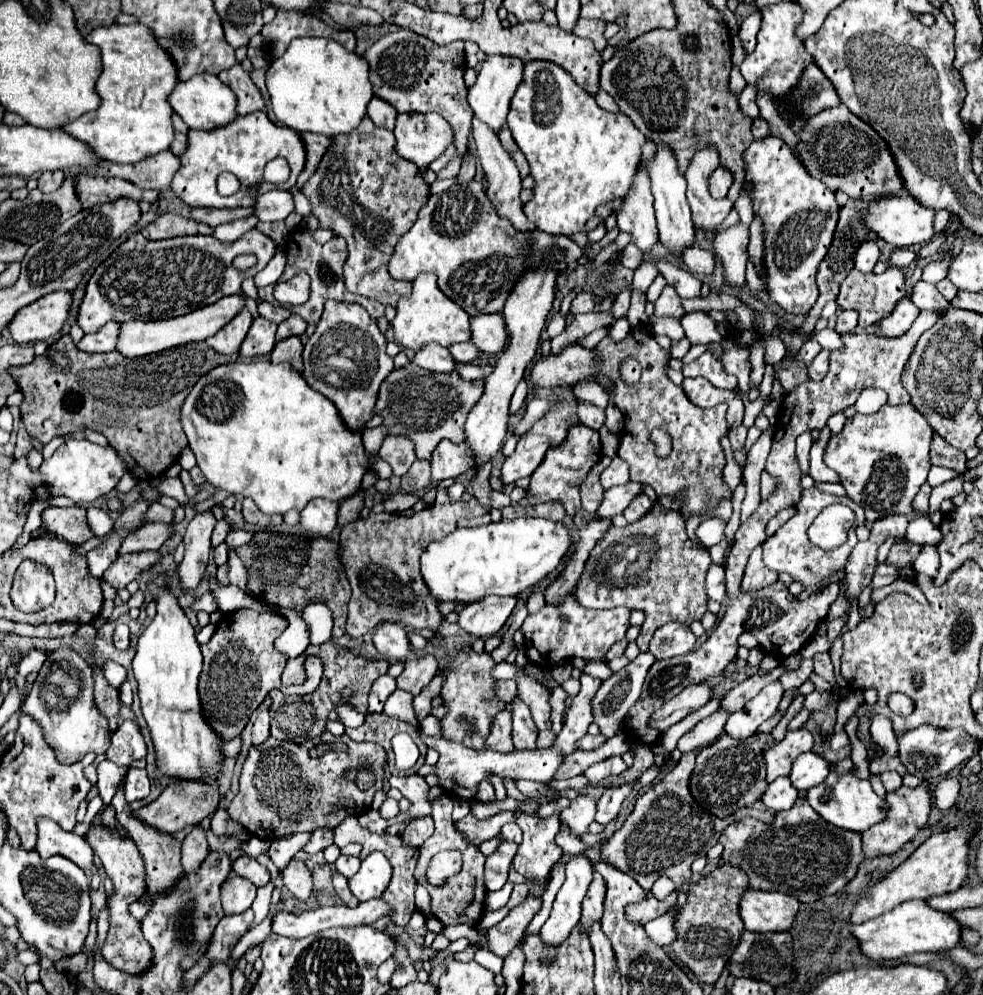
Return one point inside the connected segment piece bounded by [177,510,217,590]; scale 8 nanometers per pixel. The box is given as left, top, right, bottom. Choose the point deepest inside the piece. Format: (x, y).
(191, 571)

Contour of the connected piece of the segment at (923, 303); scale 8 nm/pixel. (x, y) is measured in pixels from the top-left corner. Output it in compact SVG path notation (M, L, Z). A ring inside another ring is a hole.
M919 280L915 284L911 300L919 310L929 310L929 312L935 312L939 316L943 316L947 310L951 310L951 304L939 294L939 290L935 290L933 284L927 284L923 280Z

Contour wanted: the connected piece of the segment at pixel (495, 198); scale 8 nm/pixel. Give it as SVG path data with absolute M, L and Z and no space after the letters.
M473 118L473 138L477 144L477 154L479 154L479 162L485 170L485 178L487 178L487 194L489 200L493 202L497 214L501 214L501 218L507 218L515 230L521 232L533 232L537 230L537 226L533 226L533 222L529 222L523 214L523 202L519 200L519 192L521 192L521 178L519 178L519 170L515 166L515 162L511 160L511 156L503 150L499 138L477 118Z

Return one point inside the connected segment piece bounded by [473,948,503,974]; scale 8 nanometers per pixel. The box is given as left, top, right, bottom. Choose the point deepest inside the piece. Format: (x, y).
(484, 957)

